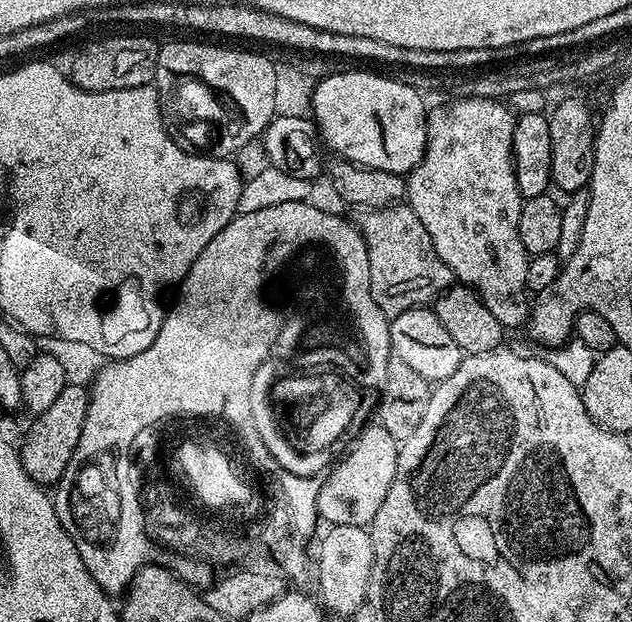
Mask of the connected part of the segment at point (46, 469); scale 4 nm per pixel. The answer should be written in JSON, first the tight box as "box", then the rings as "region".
{"box":[18,384,89,487],"region":[[[67,384],[59,393],[58,400],[53,406],[31,418],[32,426],[24,437],[24,446],[21,444],[18,452],[26,475],[30,475],[30,479],[34,479],[38,484],[52,487],[62,479],[74,455],[74,447],[81,444],[82,427],[88,424],[86,419],[88,394],[89,390],[83,385]]]}

